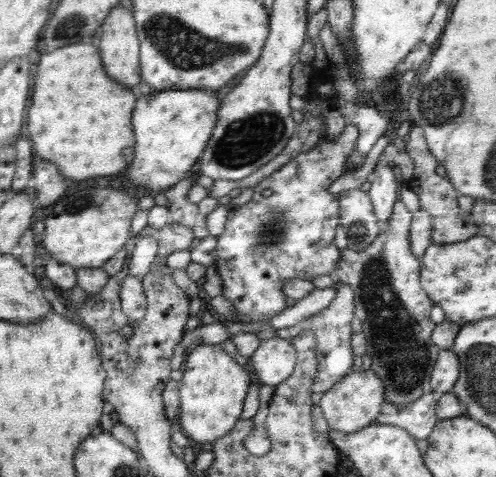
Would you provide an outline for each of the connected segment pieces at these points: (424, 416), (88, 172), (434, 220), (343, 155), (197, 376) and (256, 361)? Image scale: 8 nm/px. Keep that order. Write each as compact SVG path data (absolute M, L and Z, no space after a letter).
M432 392L424 394L416 402L412 402L406 408L398 408L390 402L384 401L380 415L376 418L376 423L400 426L406 430L416 442L427 440L434 425L438 422L436 417L436 405L438 396Z
M74 44L44 54L28 130L34 134L31 140L36 144L36 154L52 160L68 178L80 182L96 176L119 175L130 169L138 152L134 110L136 94L108 76L102 50L94 44Z
M408 125L404 130L404 135L407 142L405 152L414 161L414 174L406 185L418 195L420 209L428 212L431 217L432 243L448 245L454 242L464 242L464 240L480 234L478 226L472 220L469 212L460 209L457 202L460 195L452 183L446 177L442 178L440 174L436 173L436 168L439 166L438 160L430 153L420 126Z
M347 122L346 127L342 130L342 133L335 140L326 140L322 138L319 142L307 152L300 153L295 158L292 158L290 162L284 164L278 171L274 172L272 175L264 178L258 185L256 185L254 190L254 196L250 202L242 204L237 208L231 208L228 212L228 217L225 222L225 230L217 236L217 245L216 245L216 260L215 260L215 269L220 276L222 281L223 291L222 295L226 300L230 300L236 316L240 318L240 322L244 324L267 324L276 316L280 314L282 310L286 310L287 305L290 303L288 298L284 296L284 285L288 280L291 279L301 279L306 281L312 281L318 276L330 275L338 266L340 262L340 248L334 243L334 236L336 236L336 228L340 225L340 206L339 198L336 195L330 194L328 188L330 184L333 183L340 176L344 175L349 168L349 157L354 150L357 149L357 141L359 138L359 131L354 124Z
M198 344L187 356L182 379L180 425L186 436L196 442L214 442L226 436L238 424L250 386L250 372L242 370L220 345Z
M274 337L261 341L250 358L249 366L262 385L278 386L292 374L296 361L291 341Z

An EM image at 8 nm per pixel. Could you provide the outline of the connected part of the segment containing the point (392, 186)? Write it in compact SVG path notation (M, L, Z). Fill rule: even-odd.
M380 161L370 174L369 182L371 187L366 194L371 201L374 215L380 222L381 230L386 230L400 191L391 164Z

